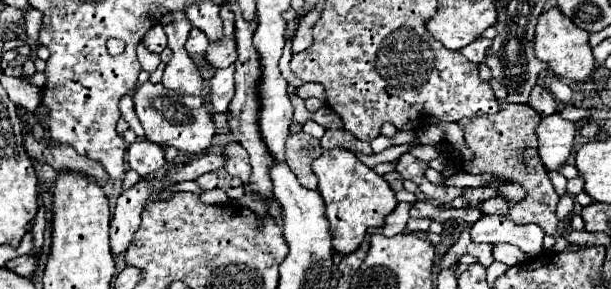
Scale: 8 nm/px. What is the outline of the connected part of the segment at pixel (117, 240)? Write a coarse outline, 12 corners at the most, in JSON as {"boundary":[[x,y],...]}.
{"boundary":[[149,179],[125,189],[111,221],[111,251],[125,253],[151,199]]}

